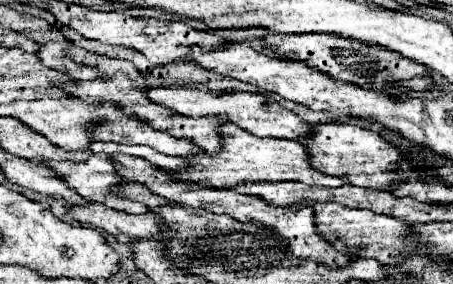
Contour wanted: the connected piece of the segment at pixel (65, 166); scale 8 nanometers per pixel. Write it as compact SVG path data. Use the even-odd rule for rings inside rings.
M98 153L98 155L90 155L86 161L80 161L80 163L72 163L72 161L46 161L46 163L40 163L40 165L46 165L48 169L54 171L54 175L58 175L58 179L66 181L70 185L70 189L74 189L80 197L84 197L86 201L92 201L92 203L102 203L104 207L110 207L110 209L116 209L116 211L126 211L126 213L134 213L134 215L140 215L140 213L148 213L148 209L136 201L130 201L130 199L120 199L116 195L110 193L110 189L114 185L118 185L122 181L122 177L118 177L116 169L114 169L114 163L112 159L106 155L106 153Z

